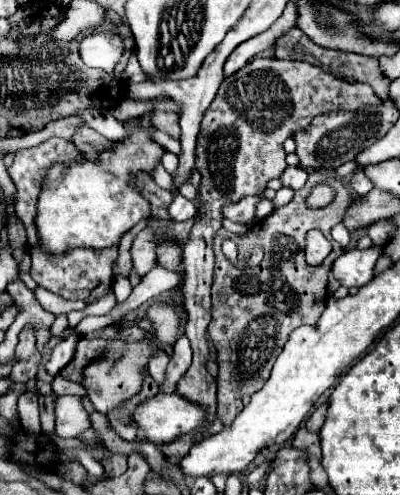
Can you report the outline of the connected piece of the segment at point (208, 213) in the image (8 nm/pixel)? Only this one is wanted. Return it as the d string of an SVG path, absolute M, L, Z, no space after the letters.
M257 57L221 83L217 97L203 115L203 125L197 139L195 165L201 173L201 183L197 189L201 203L195 229L191 229L191 241L187 241L187 249L183 249L183 293L187 309L185 335L191 341L193 363L187 375L177 385L179 395L207 409L207 425L201 425L199 429L193 429L191 433L185 433L183 437L161 445L159 451L165 455L167 461L179 465L183 455L187 455L187 449L191 449L191 445L195 445L195 441L213 425L217 413L217 381L207 373L205 361L209 359L207 325L211 321L213 235L223 221L221 207L239 201L245 195L263 193L271 179L281 177L287 167L283 141L305 129L315 115L339 109L359 111L365 105L379 105L379 101L381 99L373 93L369 85L347 83L311 63L281 61L275 57Z

